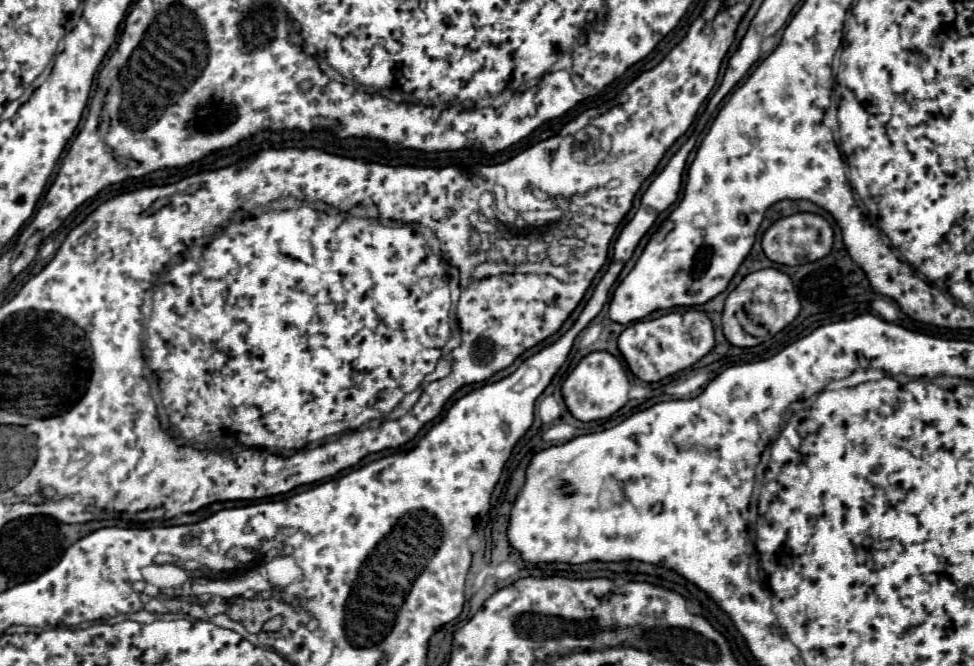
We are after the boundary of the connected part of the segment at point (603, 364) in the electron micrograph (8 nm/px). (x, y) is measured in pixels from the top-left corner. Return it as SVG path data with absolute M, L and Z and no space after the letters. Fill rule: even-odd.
M598 350L584 356L578 362L578 366L568 374L568 378L562 384L562 398L566 402L566 408L576 420L590 422L610 418L614 412L618 412L628 402L628 390L630 380L622 362L610 352Z

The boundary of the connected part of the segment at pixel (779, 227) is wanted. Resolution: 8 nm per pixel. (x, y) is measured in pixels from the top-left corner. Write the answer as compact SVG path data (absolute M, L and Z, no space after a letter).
M792 214L786 218L776 220L762 236L762 250L764 254L778 264L798 266L804 262L814 262L826 256L832 248L832 228L830 224L818 214Z

